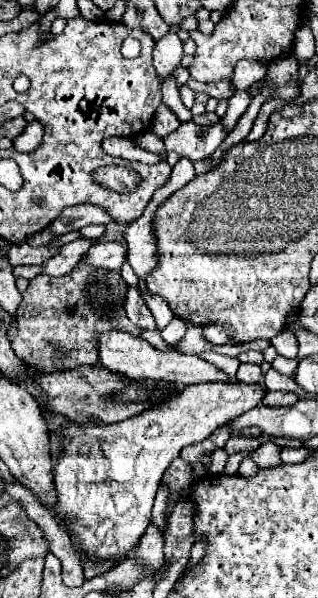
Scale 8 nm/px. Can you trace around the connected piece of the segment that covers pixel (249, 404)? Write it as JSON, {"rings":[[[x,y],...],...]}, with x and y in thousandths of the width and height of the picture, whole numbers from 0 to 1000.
{"rings":[[[745,634],[682,637],[682,640],[619,640],[569,654],[544,674],[519,674],[506,687],[450,687],[399,704],[318,714],[318,711],[242,711],[217,707],[204,717],[204,744],[173,781],[173,821],[179,848],[173,861],[186,875],[211,885],[230,918],[248,928],[286,931],[311,941],[343,935],[387,935],[437,908],[462,878],[475,875],[481,834],[500,818],[506,798],[531,774],[563,761],[582,744],[645,737],[682,714],[708,711],[720,701],[808,681],[833,664],[840,651],[827,640],[764,640]]]}

